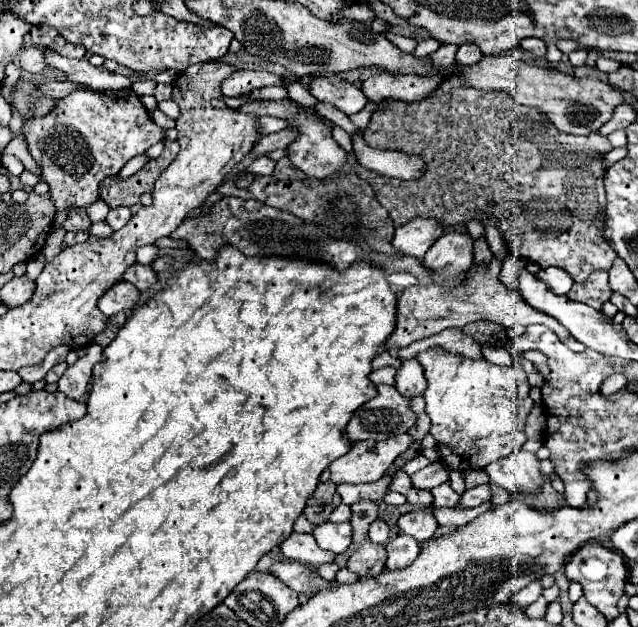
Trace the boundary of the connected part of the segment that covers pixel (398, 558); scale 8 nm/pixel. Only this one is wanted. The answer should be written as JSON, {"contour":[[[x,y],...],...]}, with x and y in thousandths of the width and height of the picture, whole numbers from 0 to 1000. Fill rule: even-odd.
{"contour":[[[622,853],[616,863],[607,866],[607,882],[610,882],[610,892],[603,898],[607,907],[635,904],[657,882],[657,866],[641,853]]]}

